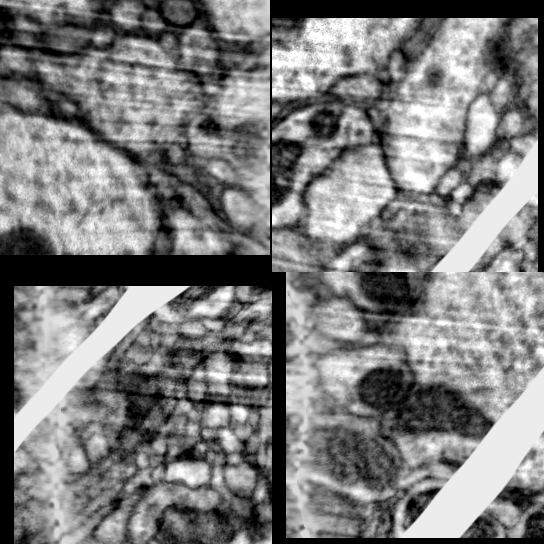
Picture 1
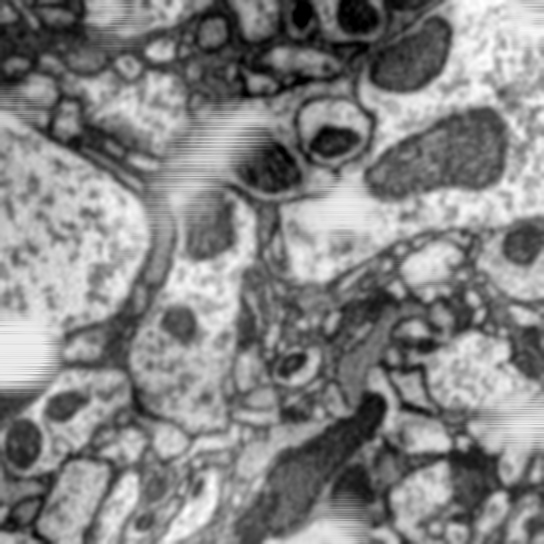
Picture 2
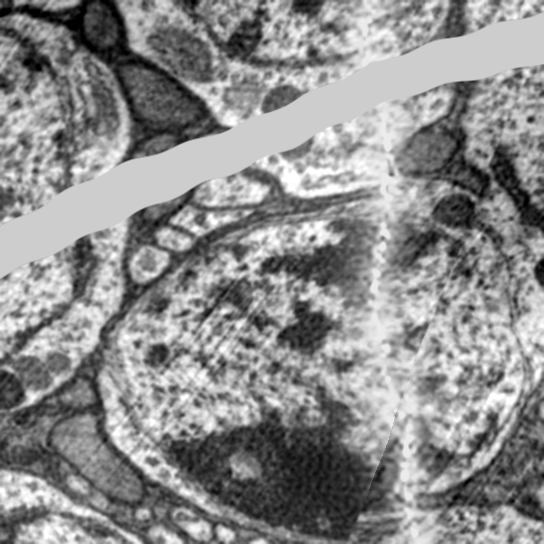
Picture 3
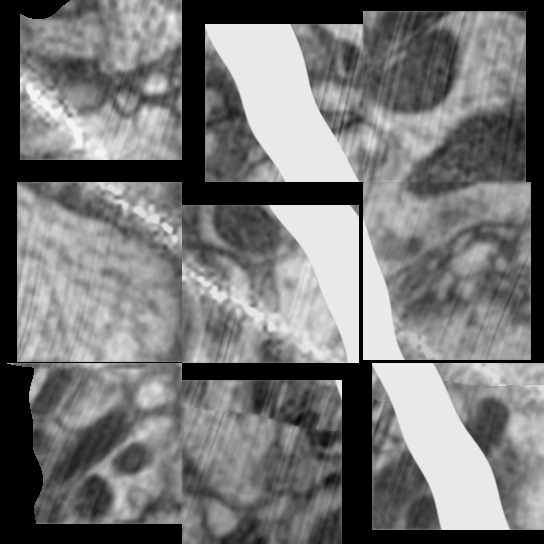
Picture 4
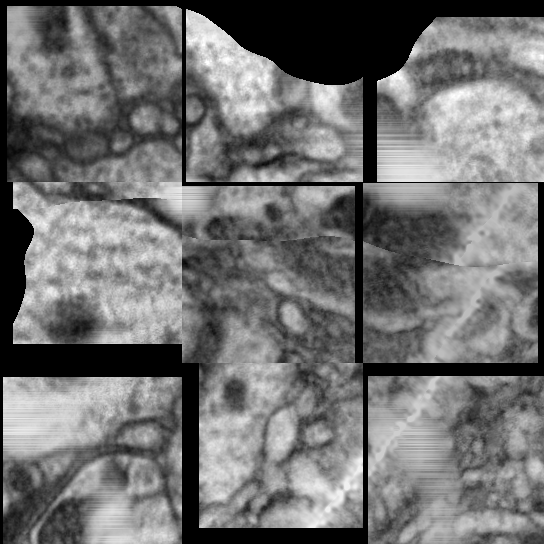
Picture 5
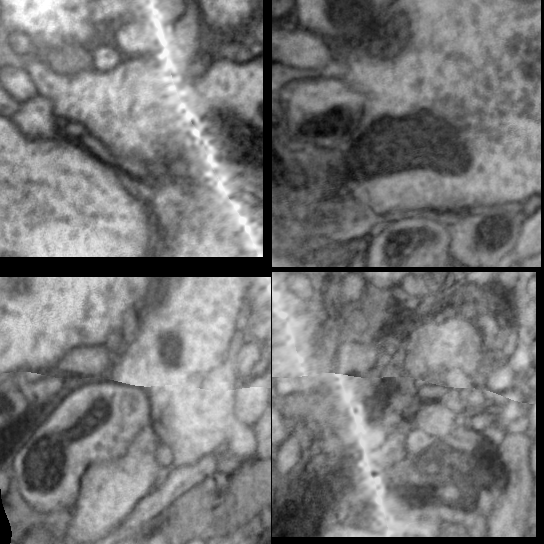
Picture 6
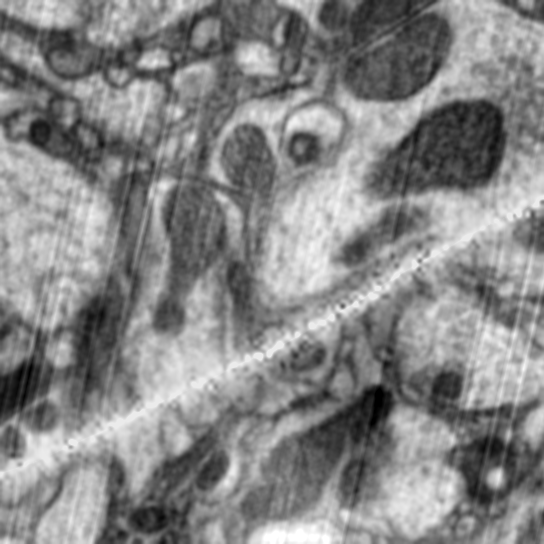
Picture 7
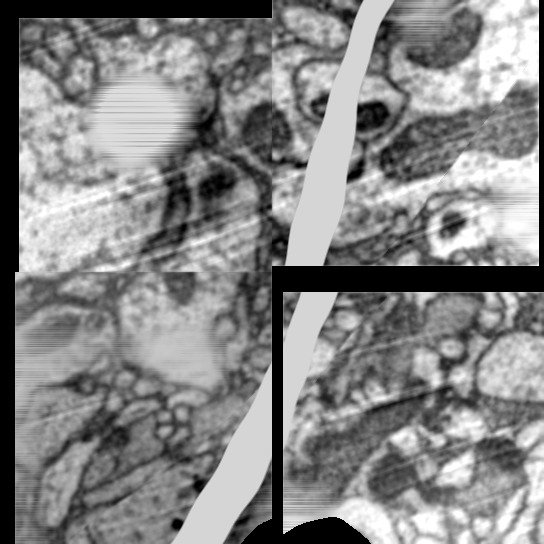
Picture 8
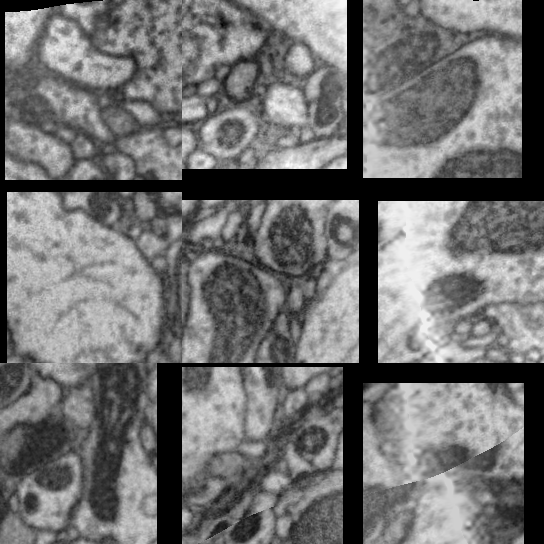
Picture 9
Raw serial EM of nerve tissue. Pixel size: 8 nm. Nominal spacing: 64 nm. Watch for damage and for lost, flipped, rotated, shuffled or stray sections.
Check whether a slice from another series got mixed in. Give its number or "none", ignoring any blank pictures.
3

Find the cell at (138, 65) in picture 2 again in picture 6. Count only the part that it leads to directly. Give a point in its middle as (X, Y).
(106, 57)

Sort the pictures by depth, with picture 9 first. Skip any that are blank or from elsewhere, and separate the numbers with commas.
9, 7, 4, 2, 8, 6, 5, 1

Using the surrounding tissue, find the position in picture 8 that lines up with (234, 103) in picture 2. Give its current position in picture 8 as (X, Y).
(252, 76)

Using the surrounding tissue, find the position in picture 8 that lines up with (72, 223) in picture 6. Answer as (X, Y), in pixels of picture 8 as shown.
(102, 187)

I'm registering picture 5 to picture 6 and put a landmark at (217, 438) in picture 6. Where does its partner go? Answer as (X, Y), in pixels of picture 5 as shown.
(247, 476)

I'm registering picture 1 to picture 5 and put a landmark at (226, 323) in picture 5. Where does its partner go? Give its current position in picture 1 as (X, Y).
(173, 214)

